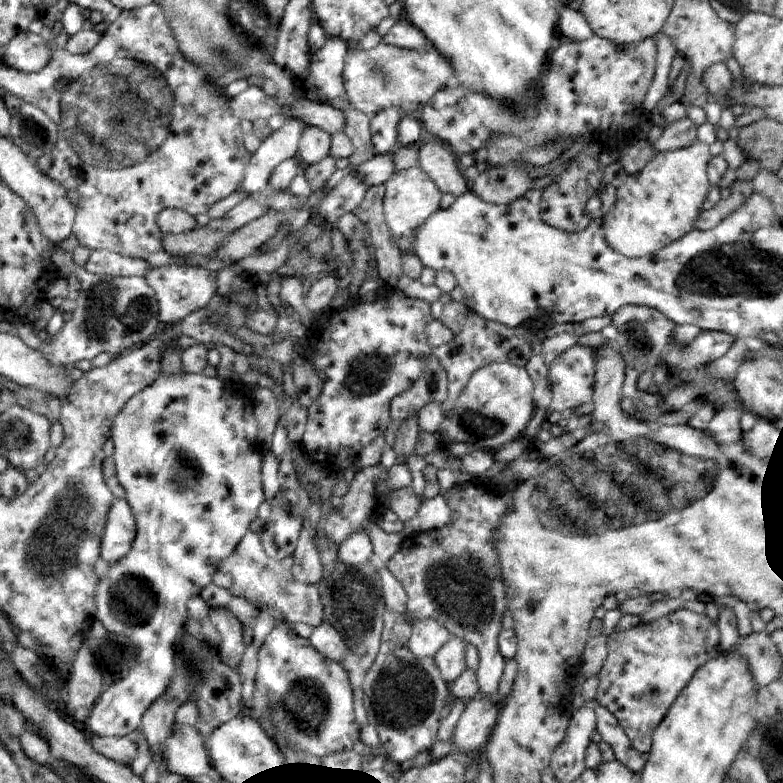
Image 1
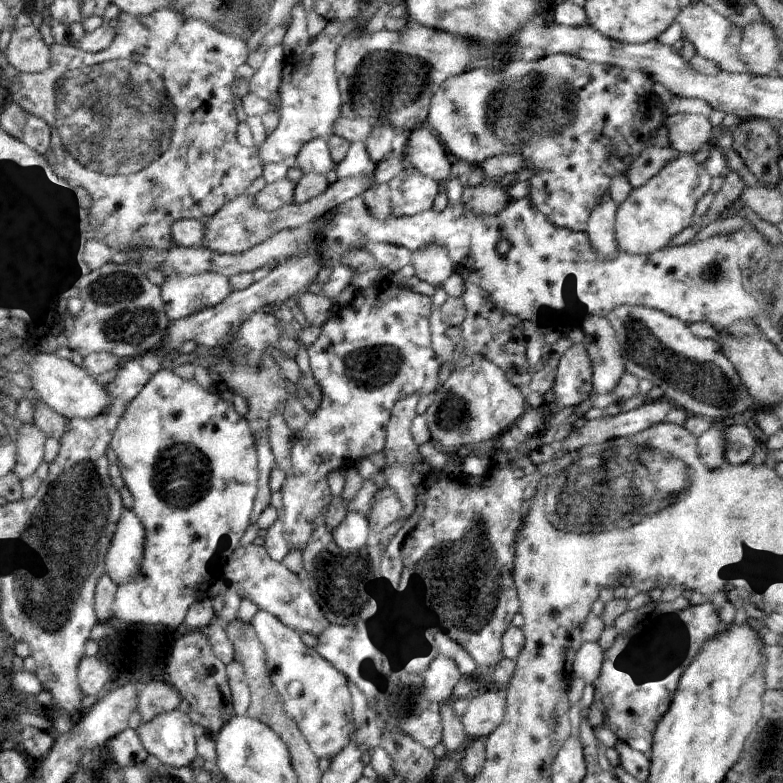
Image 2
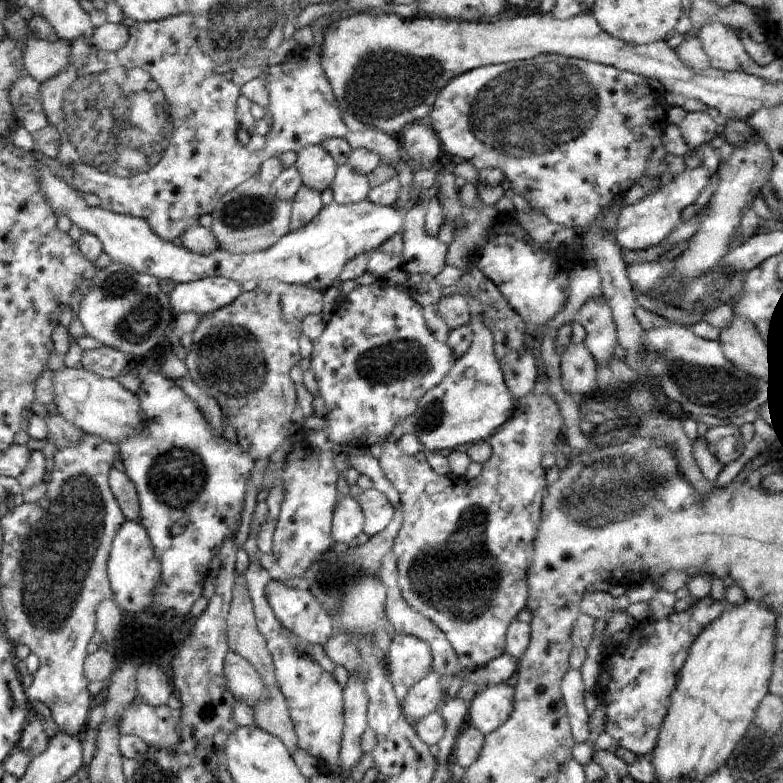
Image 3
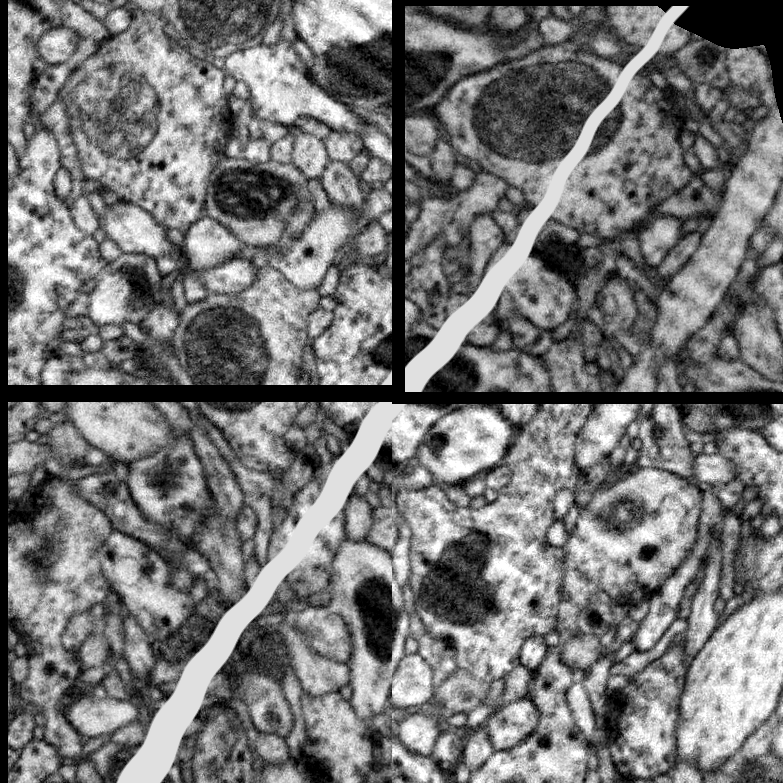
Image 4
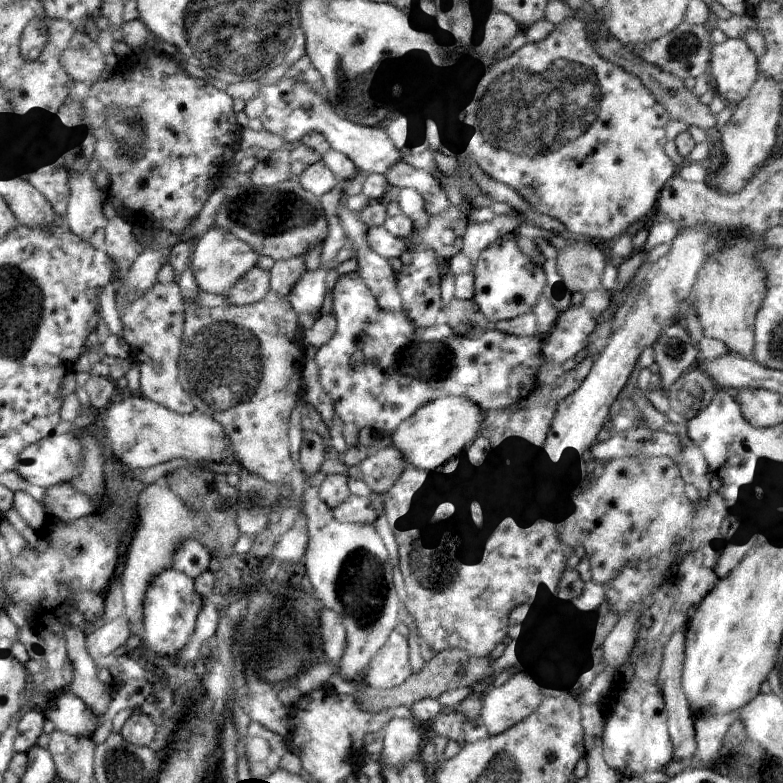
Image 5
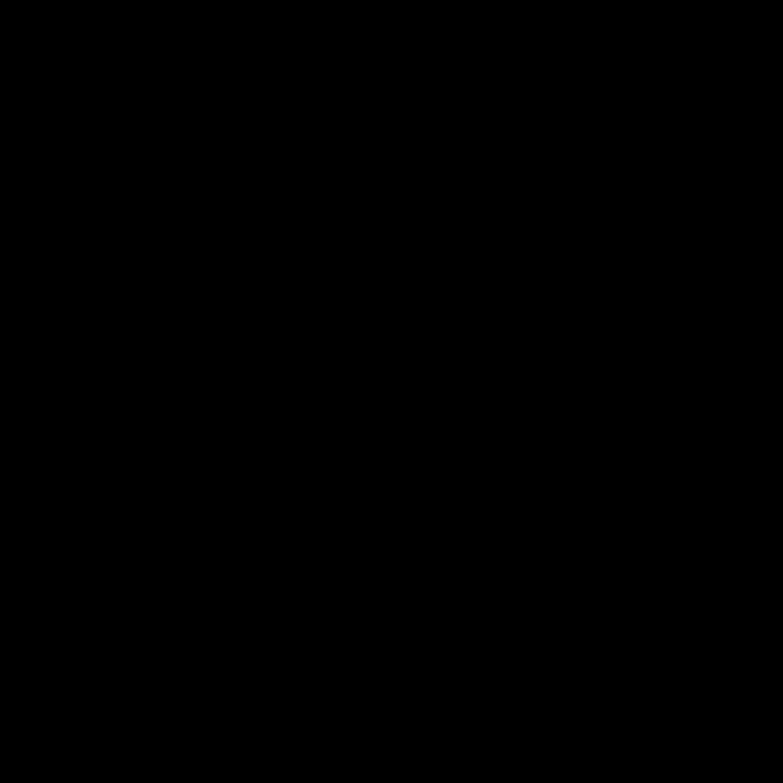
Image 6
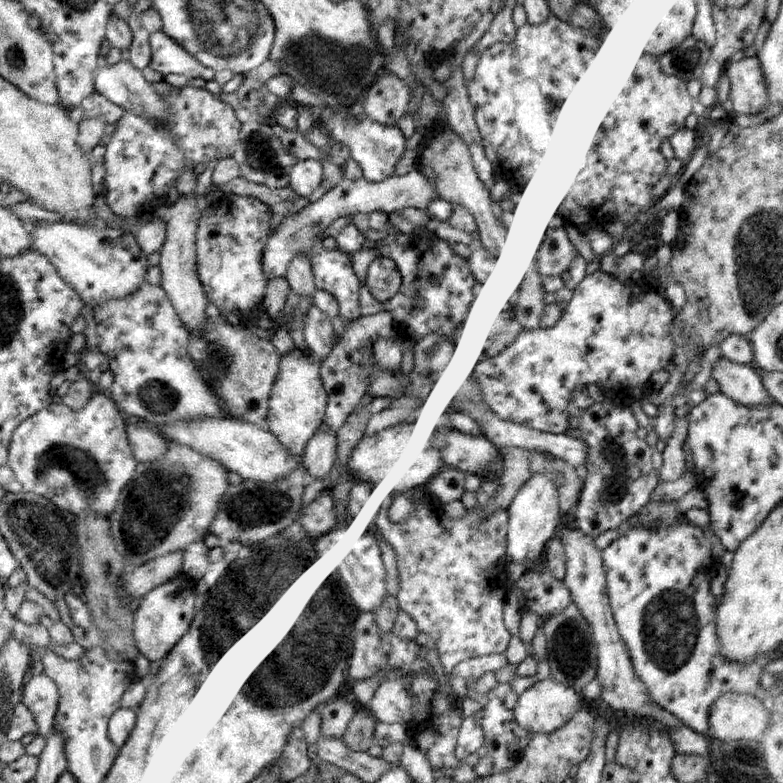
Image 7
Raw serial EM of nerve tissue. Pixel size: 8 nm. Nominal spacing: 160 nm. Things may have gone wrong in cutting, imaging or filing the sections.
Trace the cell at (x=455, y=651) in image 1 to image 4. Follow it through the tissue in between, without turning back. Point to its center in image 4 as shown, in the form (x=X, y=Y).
(x=418, y=733)

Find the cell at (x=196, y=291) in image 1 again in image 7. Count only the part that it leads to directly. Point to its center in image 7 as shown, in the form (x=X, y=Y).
(x=293, y=240)

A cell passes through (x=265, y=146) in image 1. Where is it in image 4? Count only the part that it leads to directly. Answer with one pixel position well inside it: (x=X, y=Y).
(x=279, y=89)

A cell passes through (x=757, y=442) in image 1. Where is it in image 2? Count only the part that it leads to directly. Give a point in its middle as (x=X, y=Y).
(x=741, y=445)

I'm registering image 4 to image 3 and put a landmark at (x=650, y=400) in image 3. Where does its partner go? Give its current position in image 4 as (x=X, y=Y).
(x=664, y=422)

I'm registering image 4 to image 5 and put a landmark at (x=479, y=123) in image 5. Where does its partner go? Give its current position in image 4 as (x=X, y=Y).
(x=485, y=124)

